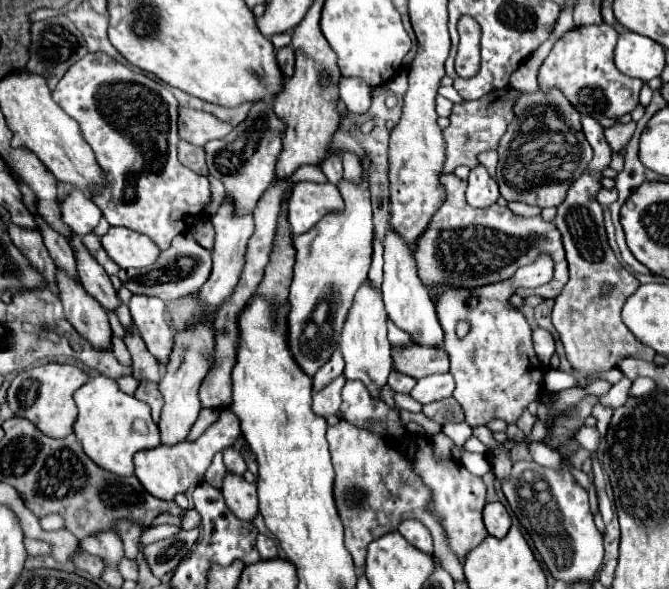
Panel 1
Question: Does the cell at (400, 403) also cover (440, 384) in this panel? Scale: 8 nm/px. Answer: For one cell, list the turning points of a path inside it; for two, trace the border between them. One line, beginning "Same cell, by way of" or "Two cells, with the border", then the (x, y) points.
Two cells, with the border (409, 394), (411, 395), (411, 397), (413, 397), (413, 399), (416, 399), (419, 403), (421, 403), (422, 406)

